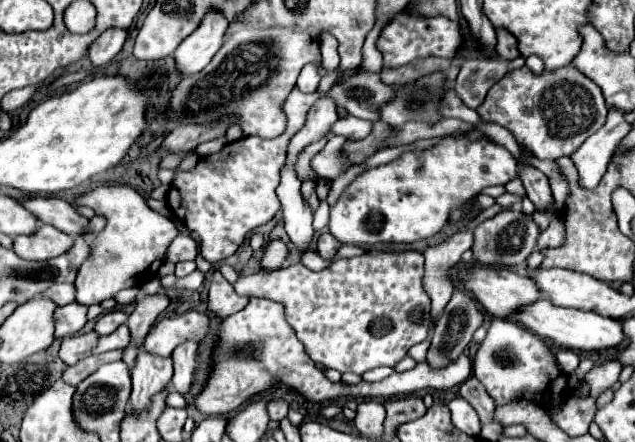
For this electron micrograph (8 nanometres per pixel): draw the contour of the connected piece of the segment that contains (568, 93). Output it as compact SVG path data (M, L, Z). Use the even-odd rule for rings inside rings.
M526 65L514 69L488 91L486 101L476 111L484 123L506 127L518 145L524 145L534 157L552 161L572 155L586 137L606 123L608 115L602 89L572 65L552 73L544 69L540 75L534 75Z

